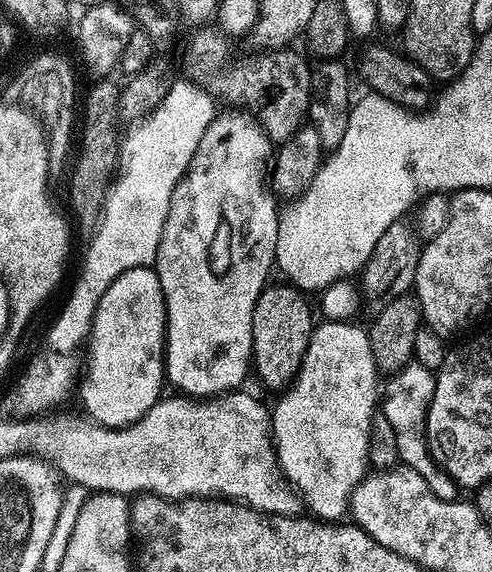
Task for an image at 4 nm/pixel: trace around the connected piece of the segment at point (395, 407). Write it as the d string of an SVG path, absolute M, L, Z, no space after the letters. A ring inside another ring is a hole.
M408 363L386 380L387 388L381 391L381 409L385 417L389 417L389 425L393 425L393 433L397 436L399 463L413 469L413 473L421 473L421 477L425 477L425 485L429 485L441 501L456 501L461 494L459 484L443 472L427 444L427 414L435 392L435 377L436 372L425 369L419 363Z

